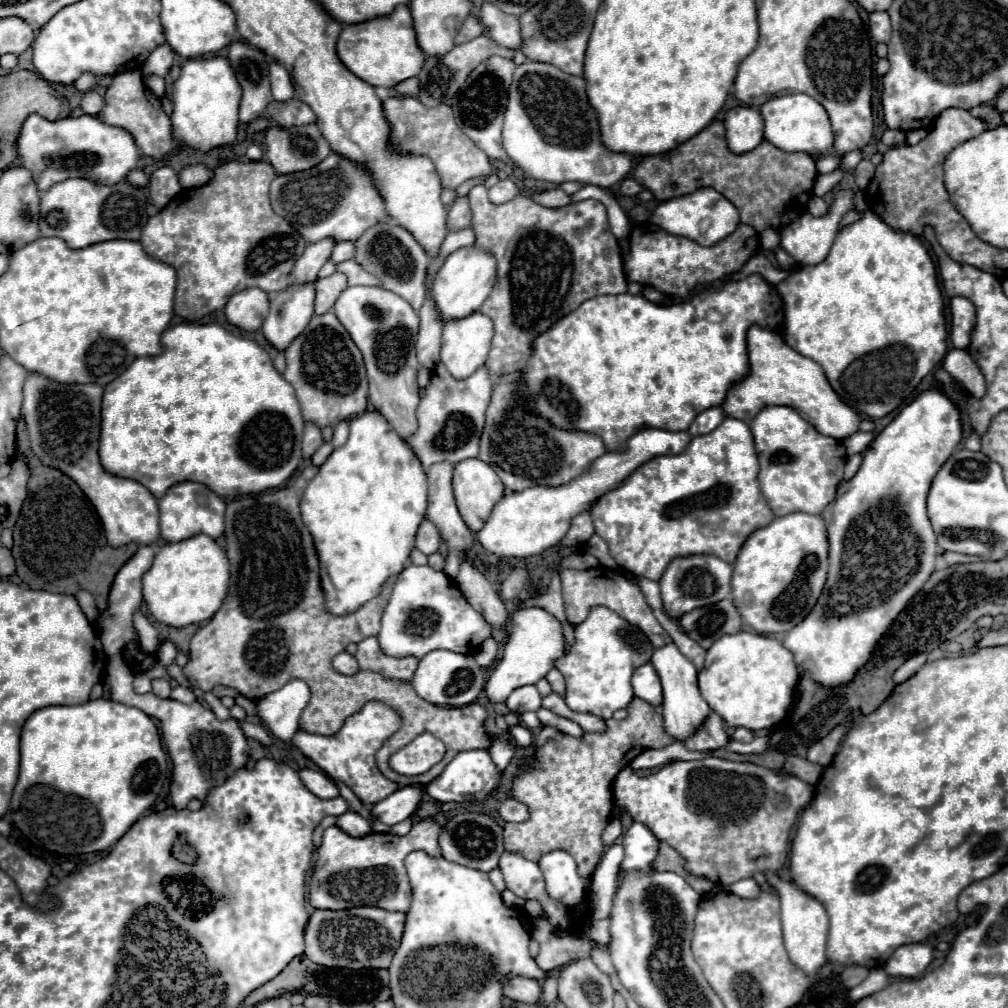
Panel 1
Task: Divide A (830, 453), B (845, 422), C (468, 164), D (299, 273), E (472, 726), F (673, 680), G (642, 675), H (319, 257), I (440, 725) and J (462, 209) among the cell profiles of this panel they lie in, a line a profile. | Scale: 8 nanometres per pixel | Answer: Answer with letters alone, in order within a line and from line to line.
A
B
C
D H
E I
F
G
J

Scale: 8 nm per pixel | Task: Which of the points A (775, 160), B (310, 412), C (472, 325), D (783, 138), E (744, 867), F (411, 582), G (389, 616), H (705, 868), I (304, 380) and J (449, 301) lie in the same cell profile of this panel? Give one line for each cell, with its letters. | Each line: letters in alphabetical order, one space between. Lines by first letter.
A
B I
C
D
E H
F G
J

